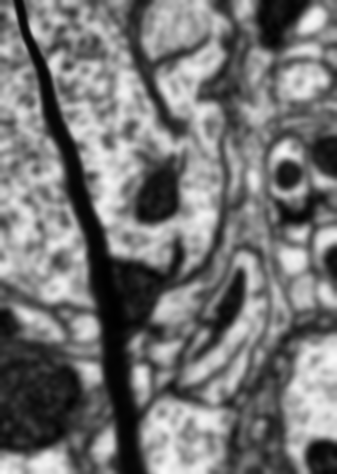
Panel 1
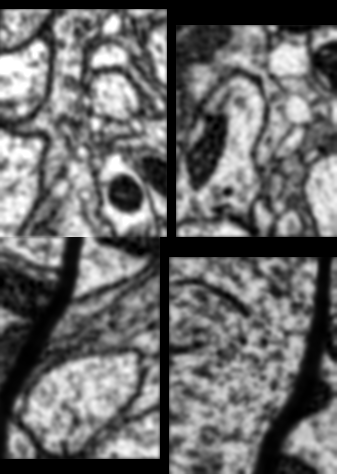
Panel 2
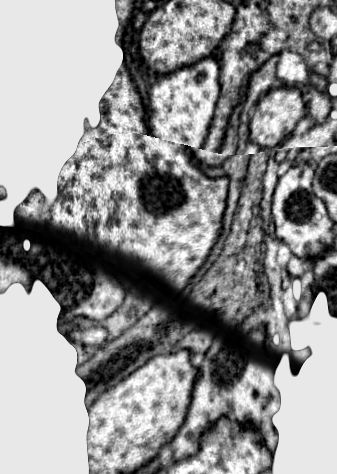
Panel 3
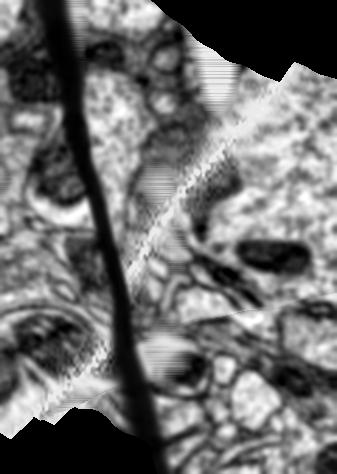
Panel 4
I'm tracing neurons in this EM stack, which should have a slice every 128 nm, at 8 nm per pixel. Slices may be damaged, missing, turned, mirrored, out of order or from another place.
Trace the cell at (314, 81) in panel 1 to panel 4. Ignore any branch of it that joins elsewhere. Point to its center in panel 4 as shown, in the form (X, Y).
(252, 401)

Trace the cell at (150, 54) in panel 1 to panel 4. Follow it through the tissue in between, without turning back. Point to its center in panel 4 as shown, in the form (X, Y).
(317, 340)

